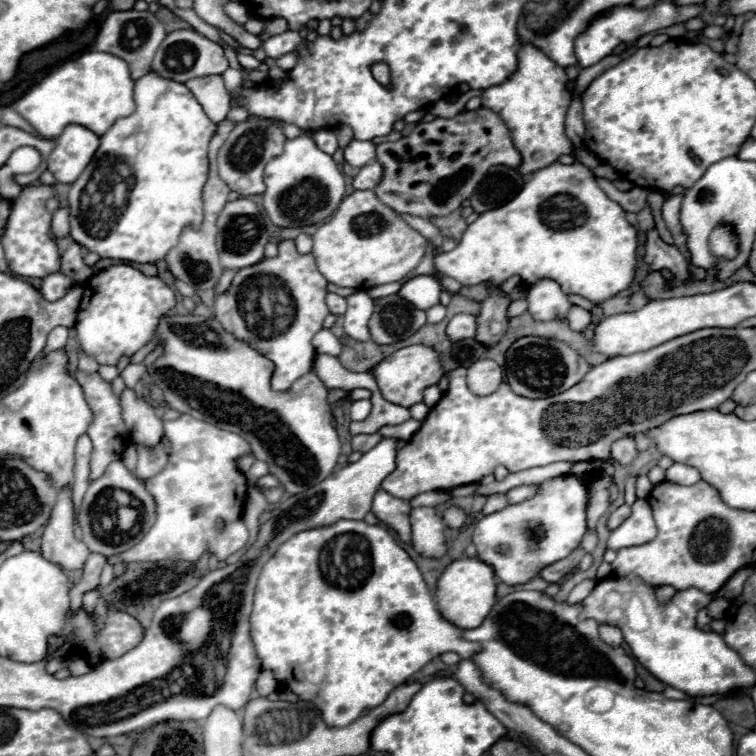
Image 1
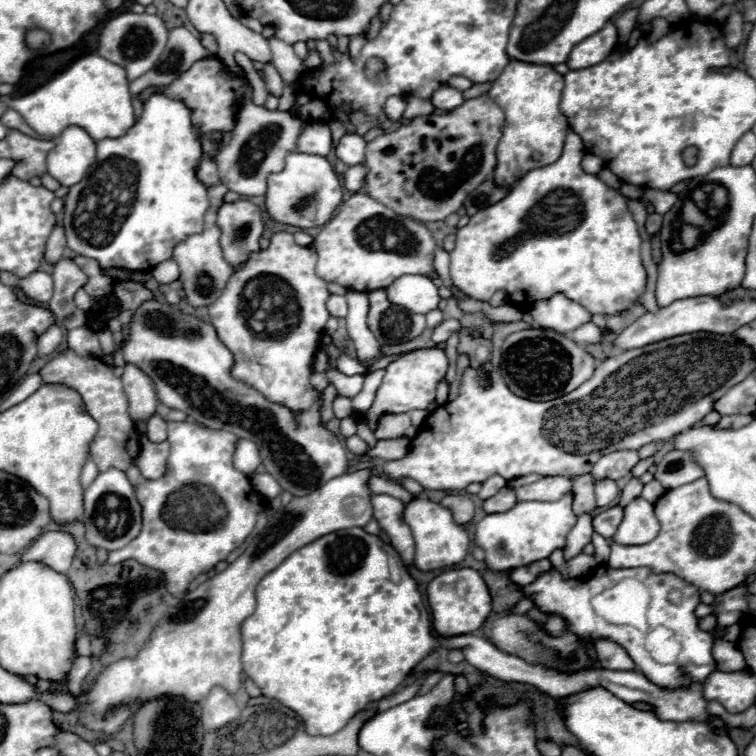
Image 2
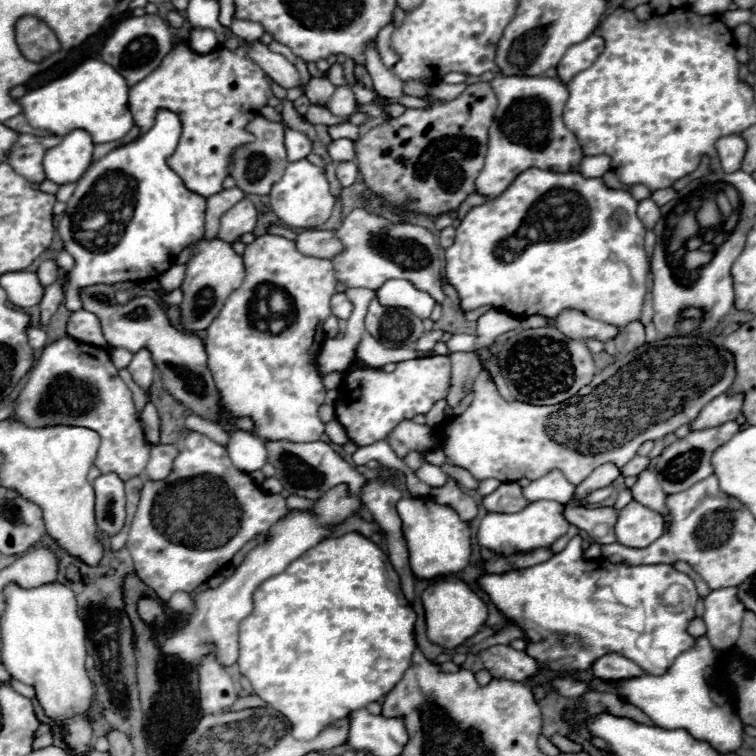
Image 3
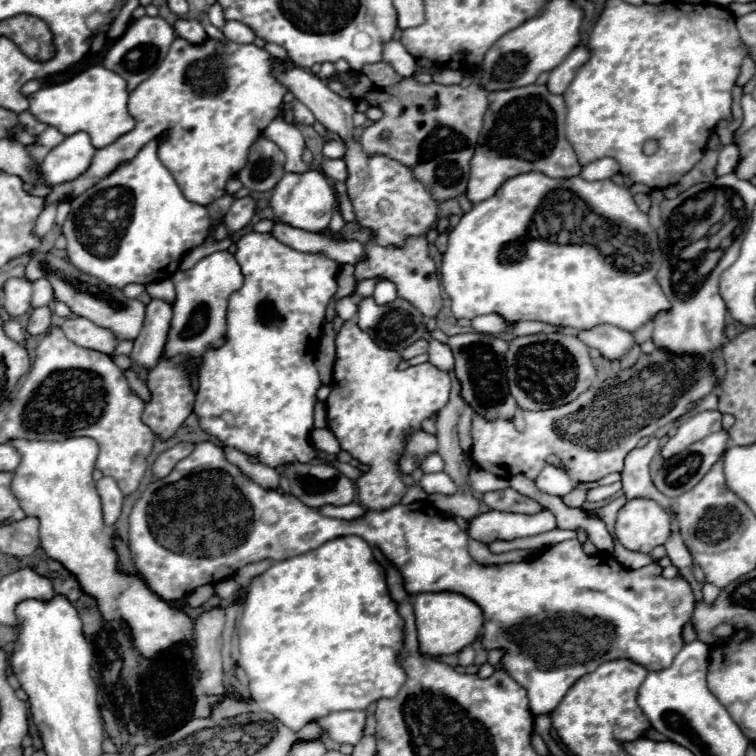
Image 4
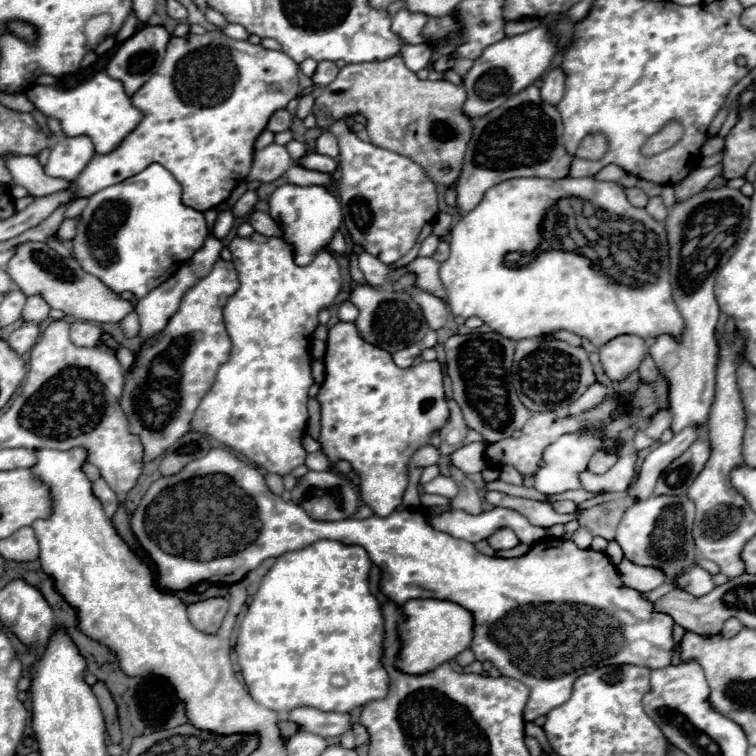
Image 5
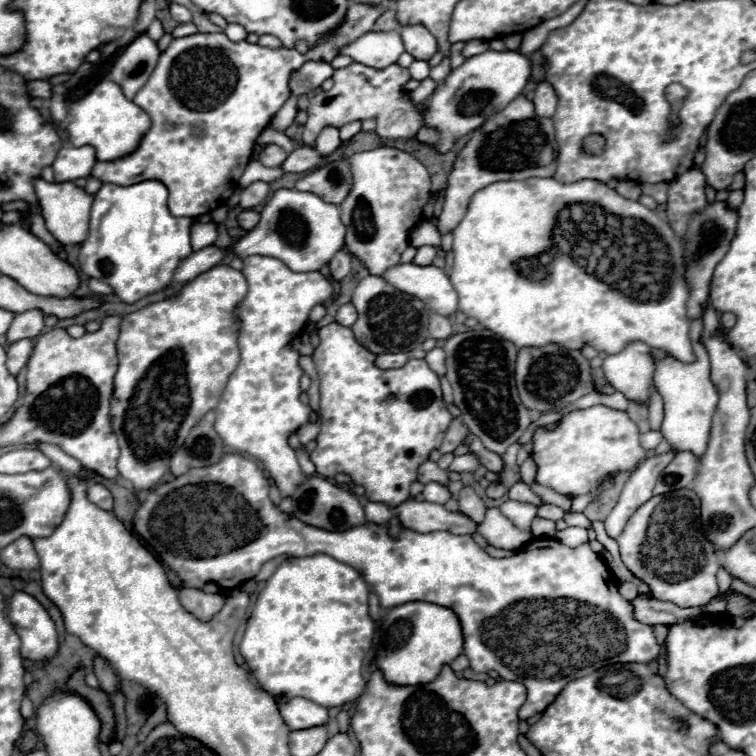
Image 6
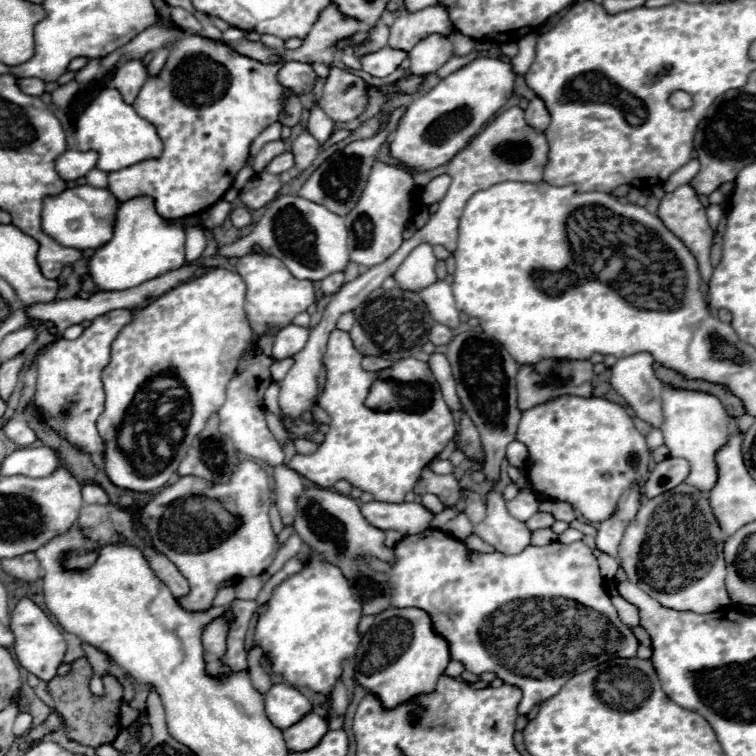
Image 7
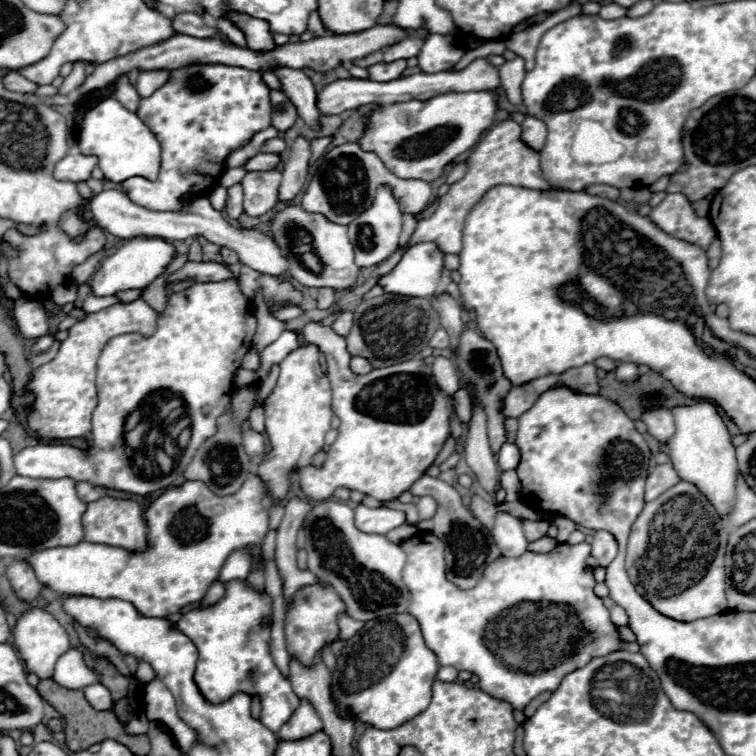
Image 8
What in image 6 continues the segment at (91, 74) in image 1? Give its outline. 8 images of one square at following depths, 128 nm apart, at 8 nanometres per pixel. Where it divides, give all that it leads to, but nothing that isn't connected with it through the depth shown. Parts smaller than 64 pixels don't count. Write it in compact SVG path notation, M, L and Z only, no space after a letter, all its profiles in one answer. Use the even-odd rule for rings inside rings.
M32 80L32 82L28 82L26 90L30 96L38 96L38 98L50 98L52 96L50 84L46 80ZM100 80L84 98L72 102L68 106L70 122L68 122L68 140L74 146L90 144L98 152L98 160L118 160L140 144L140 138L150 128L148 114L136 106L134 102L126 100L126 96L120 92L120 86L112 80Z

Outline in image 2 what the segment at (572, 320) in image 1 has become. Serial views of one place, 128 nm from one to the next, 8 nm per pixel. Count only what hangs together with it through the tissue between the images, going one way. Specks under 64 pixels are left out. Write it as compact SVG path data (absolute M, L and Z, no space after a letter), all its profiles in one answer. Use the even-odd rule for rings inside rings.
M588 322L588 324L582 324L580 328L568 332L566 336L576 340L576 344L594 344L594 342L600 342L602 332L594 322Z

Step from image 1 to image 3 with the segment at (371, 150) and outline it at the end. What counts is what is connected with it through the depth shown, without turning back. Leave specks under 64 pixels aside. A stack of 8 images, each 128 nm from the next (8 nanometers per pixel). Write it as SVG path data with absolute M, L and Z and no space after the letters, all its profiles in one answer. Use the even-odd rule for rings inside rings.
M342 138L342 140L334 140L330 146L328 146L328 154L334 162L348 162L348 160L354 160L356 158L356 150L354 150L354 142L348 140L348 138Z

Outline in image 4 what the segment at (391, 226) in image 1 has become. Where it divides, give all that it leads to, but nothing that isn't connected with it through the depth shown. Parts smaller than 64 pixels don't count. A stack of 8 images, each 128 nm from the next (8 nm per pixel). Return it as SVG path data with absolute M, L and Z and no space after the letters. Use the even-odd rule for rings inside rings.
M410 236L404 242L404 246L396 246L396 244L380 246L380 244L376 244L374 238L370 238L368 242L364 242L364 250L366 250L364 260L354 264L356 282L360 282L364 278L392 280L398 286L398 294L402 298L406 298L410 304L414 304L416 308L420 308L420 312L426 318L432 318L438 314L438 310L442 308L442 294L440 294L440 284L438 284L438 276L436 276L438 268L430 256L430 244L428 244L426 236Z

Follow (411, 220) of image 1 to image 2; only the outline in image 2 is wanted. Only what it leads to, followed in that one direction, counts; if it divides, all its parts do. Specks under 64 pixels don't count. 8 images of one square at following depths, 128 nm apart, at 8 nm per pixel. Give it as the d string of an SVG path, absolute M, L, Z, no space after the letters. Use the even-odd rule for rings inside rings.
M436 248L436 252L434 252L434 268L438 270L440 278L444 280L444 286L452 286L452 280L448 276L448 266L450 266L450 254L444 248Z

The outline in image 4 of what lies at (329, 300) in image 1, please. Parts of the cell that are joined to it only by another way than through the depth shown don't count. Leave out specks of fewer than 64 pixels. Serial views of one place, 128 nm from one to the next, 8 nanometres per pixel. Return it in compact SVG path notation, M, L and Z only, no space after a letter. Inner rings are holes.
M346 296L346 298L336 300L336 314L338 314L342 320L352 320L352 318L356 318L356 312L358 312L358 300L356 300L354 296Z

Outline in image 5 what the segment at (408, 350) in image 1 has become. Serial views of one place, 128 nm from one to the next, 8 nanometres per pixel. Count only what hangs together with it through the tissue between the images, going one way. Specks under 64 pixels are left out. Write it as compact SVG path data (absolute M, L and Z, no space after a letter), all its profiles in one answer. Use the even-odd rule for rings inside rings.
M338 322L328 332L326 346L326 380L320 388L318 402L322 406L322 450L334 460L348 460L360 474L359 494L361 501L372 508L376 516L392 514L400 504L408 486L406 466L416 448L430 442L430 436L438 432L450 412L444 396L444 374L440 362L420 362L410 368L398 368L394 360L382 348L368 344L352 322Z

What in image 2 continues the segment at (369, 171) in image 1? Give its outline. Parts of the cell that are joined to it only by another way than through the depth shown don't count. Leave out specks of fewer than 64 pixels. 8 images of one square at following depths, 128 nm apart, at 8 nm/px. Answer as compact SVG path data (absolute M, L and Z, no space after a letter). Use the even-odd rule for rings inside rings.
M356 164L356 166L350 166L346 172L344 172L344 186L350 190L350 192L358 192L362 186L364 186L364 176L368 174L368 170L364 168L364 164Z

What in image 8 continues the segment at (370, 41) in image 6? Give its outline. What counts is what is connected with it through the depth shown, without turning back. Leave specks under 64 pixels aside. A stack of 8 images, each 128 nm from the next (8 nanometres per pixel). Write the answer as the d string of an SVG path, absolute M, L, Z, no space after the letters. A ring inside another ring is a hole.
M394 60L392 64L384 64L384 62L378 62L374 66L368 68L368 74L370 74L370 80L376 80L376 82L390 82L390 80L396 80L402 76L406 68L406 60Z

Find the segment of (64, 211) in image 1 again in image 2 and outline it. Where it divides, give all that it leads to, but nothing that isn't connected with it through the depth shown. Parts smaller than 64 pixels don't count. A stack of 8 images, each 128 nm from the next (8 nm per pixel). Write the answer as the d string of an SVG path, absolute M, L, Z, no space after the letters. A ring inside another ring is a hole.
M56 224L52 228L52 234L48 238L48 244L46 244L46 260L50 264L58 262L62 256L64 256L64 248L66 248L66 236L64 236L64 228L60 224Z

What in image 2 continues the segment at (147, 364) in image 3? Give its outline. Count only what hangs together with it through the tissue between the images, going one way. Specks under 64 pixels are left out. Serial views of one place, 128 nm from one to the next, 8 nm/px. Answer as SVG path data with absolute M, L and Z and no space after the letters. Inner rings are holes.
M126 364L122 374L122 386L128 396L128 414L134 424L140 420L148 420L156 414L156 390L152 380L140 372L140 368Z

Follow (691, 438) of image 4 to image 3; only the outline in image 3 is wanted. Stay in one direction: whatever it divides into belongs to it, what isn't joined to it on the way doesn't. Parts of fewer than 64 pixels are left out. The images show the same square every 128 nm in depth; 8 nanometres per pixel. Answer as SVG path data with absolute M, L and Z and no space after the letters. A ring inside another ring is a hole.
M720 394L712 402L708 402L696 420L692 420L692 430L702 430L710 426L720 426L728 420L736 420L742 414L744 394Z

